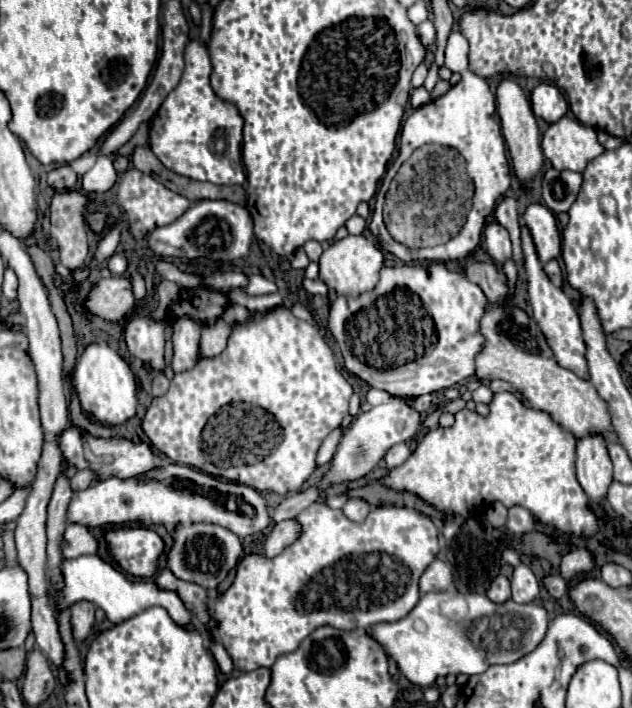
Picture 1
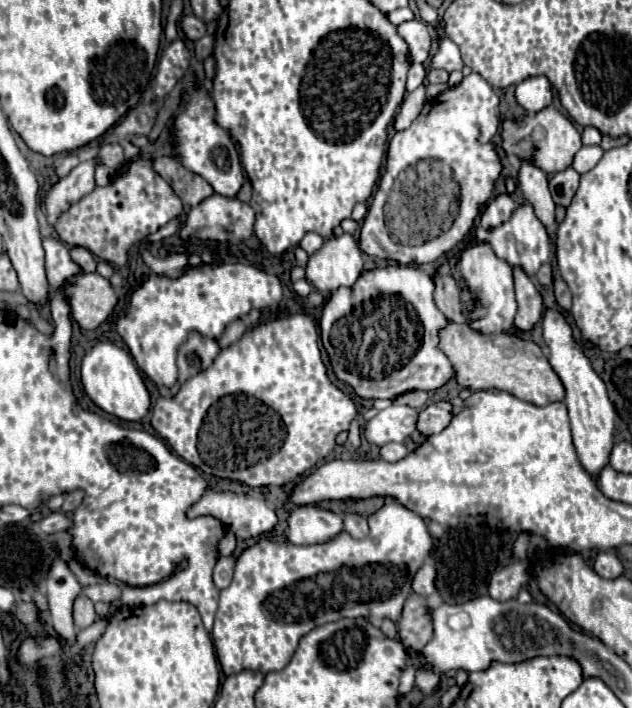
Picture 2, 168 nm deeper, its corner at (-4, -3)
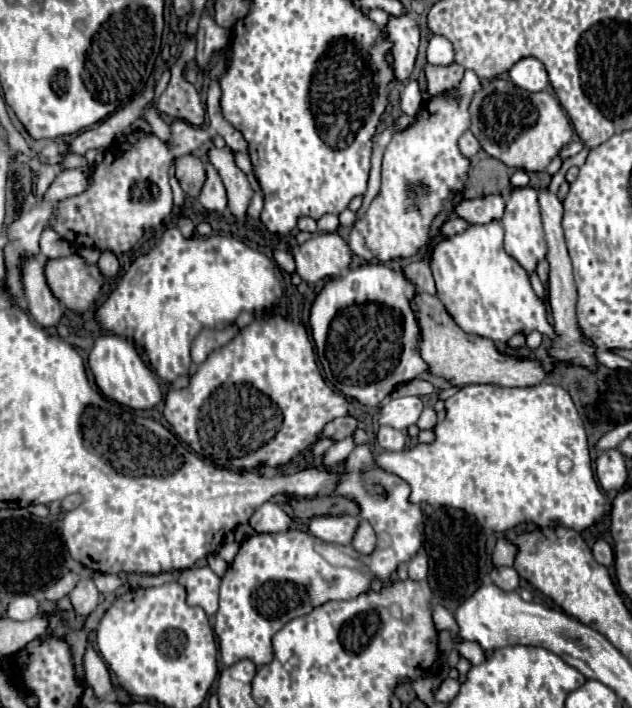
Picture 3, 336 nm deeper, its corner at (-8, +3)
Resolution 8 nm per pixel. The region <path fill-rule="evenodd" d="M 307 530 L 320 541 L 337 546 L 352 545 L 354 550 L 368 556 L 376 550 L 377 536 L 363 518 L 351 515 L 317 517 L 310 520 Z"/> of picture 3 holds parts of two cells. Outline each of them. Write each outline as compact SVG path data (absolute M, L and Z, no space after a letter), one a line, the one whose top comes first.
M351 515L317 517L310 520L307 530L320 541L331 542L337 546L352 545L352 540L359 527L360 518Z
M360 518L359 527L352 540L352 547L357 553L368 556L376 550L376 542L377 536L373 527L369 525L369 522Z

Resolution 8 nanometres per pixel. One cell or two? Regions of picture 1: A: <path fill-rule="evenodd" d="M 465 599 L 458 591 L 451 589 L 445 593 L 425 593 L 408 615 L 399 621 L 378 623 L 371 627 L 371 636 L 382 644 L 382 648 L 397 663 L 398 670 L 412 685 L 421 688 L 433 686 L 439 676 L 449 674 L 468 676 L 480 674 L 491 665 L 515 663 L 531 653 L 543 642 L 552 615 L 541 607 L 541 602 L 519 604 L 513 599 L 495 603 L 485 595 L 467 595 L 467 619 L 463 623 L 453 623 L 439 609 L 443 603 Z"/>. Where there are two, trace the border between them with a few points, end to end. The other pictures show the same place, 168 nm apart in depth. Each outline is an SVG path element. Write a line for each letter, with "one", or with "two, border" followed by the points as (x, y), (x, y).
A: one

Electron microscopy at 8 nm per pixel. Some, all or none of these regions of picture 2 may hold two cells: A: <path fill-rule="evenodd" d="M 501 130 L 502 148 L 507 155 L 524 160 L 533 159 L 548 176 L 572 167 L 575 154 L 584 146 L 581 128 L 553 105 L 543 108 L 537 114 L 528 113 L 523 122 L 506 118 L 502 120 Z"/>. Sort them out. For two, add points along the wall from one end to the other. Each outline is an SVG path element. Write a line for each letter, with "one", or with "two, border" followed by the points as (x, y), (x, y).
A: one

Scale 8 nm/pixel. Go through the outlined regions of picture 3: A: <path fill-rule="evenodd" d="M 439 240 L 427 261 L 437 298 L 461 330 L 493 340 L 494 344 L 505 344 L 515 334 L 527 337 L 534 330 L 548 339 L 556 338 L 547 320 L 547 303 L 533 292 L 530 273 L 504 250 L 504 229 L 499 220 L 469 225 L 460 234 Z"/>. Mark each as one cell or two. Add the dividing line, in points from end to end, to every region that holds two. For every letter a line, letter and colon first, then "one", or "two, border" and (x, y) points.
A: one

